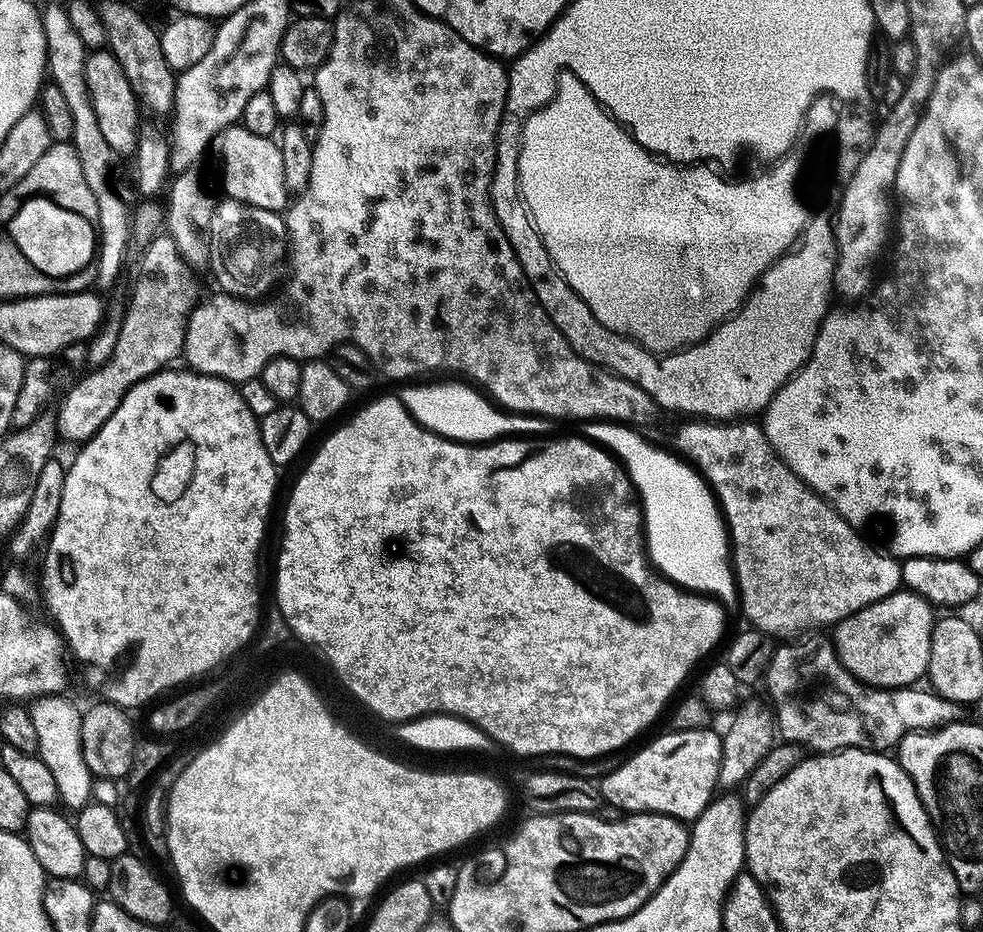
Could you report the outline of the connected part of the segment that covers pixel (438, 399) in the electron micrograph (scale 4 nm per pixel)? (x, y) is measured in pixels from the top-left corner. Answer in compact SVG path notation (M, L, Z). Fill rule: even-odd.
M464 384L407 385L400 397L407 410L426 429L460 443L492 443L505 436L543 436L556 427L551 417L505 412L481 391Z

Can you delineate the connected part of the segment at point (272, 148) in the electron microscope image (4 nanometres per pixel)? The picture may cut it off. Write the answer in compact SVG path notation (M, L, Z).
M243 123L229 124L214 139L214 152L220 159L220 172L224 175L223 195L262 210L283 213L290 203L290 193L282 178L282 154L273 137L250 134Z

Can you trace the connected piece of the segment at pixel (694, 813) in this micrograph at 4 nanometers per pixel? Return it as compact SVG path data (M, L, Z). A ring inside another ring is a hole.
M712 728L685 732L668 730L665 736L650 741L641 752L634 753L625 764L616 764L610 772L600 777L600 795L605 801L620 807L626 814L657 812L685 822L696 820L702 814L702 810L706 810L706 806L712 803L718 792L718 766L722 758L721 739L721 733Z

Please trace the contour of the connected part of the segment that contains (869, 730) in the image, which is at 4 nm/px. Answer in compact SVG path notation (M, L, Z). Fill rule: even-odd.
M812 636L797 644L784 644L781 648L779 645L773 651L772 661L762 684L763 687L768 687L767 703L770 705L779 739L804 750L812 748L808 750L816 754L839 752L842 748L866 748L873 752L887 753L899 745L907 732L927 732L943 728L957 719L957 705L944 700L927 687L874 688L864 684L843 665L835 643L824 636Z

